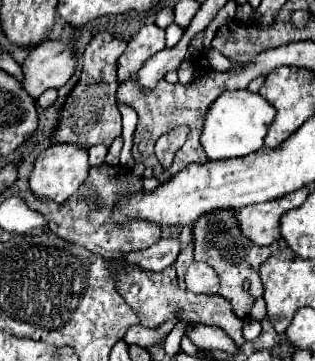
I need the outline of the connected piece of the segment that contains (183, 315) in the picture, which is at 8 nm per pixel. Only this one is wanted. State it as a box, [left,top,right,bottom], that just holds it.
[119,265,245,345]

